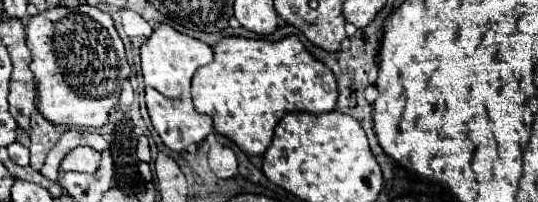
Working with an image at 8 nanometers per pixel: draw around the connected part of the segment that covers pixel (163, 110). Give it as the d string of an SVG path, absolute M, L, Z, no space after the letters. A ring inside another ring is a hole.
M160 25L158 29L154 29L152 37L140 47L140 57L142 75L146 81L146 105L150 111L152 125L160 135L162 143L168 149L180 153L188 145L204 141L206 135L214 129L214 125L208 115L196 113L196 109L192 107L190 81L198 67L208 65L214 59L210 45L194 37L180 35L170 25Z

